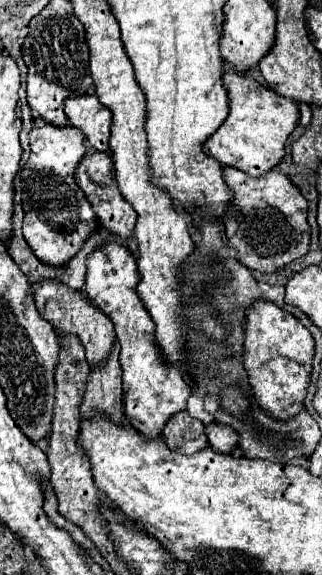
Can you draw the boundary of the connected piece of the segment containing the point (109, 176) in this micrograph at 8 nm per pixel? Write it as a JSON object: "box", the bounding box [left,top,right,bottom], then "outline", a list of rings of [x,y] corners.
{"box":[76,153,136,237],"outline":[[[92,153],[92,155],[86,155],[82,157],[82,161],[78,163],[78,169],[76,169],[76,181],[80,185],[80,189],[84,191],[86,199],[92,203],[92,209],[98,217],[98,221],[108,229],[112,231],[114,235],[118,237],[130,237],[134,225],[136,225],[136,211],[134,207],[122,197],[116,181],[114,181],[114,163],[112,163],[112,157],[108,153]]]}

